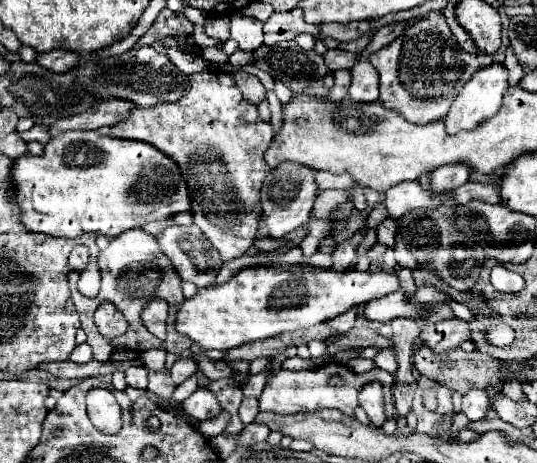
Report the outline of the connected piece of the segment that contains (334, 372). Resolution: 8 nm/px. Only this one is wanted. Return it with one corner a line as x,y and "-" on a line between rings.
327,364
315,370
303,370
303,372
291,372
291,370
273,370
263,394
259,396
259,410
261,412
277,412
277,414
297,414
297,412
311,412
311,410
321,410
321,408
335,408
341,410
343,414
355,412
357,404
357,394
359,390
369,384
369,382
381,382
383,386
389,386
391,374
375,368
369,374
355,374
347,366
341,364

